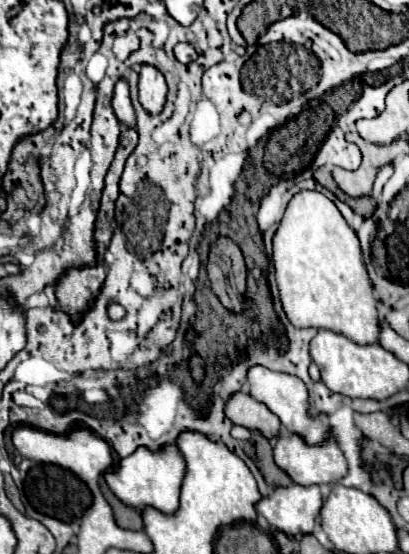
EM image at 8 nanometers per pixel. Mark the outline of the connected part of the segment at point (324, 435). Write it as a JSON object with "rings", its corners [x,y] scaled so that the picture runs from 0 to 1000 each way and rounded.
{"rings":[[[619,661],[609,668],[609,675],[604,675],[604,690],[609,690],[614,715],[623,722],[643,726],[687,758],[687,765],[697,769],[697,776],[707,783],[736,787],[751,805],[795,801],[800,791],[814,787],[809,765],[804,765],[804,751],[765,740],[765,733],[756,726],[751,697],[726,679],[707,679],[707,675],[687,675],[687,671],[663,671],[663,668],[643,664],[643,661]]]}

